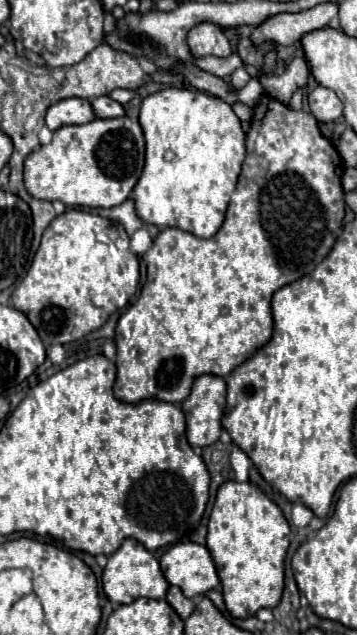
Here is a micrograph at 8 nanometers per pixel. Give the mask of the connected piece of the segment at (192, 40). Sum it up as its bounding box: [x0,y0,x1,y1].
[186,23,232,59]

